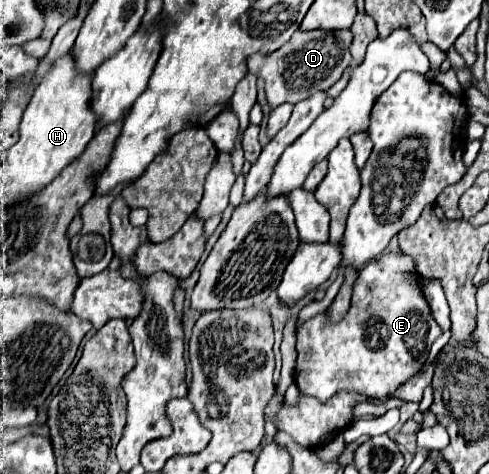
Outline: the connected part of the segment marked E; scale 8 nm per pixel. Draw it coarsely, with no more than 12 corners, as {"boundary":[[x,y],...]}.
{"boundary":[[413,259],[361,269],[297,329],[295,383],[387,399],[441,335]]}

